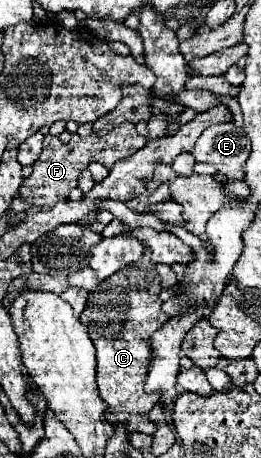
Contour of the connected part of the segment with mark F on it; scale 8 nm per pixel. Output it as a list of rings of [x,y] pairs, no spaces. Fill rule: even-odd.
[[[124,122],[124,124],[116,126],[106,136],[90,134],[90,136],[82,138],[78,134],[72,134],[68,144],[62,144],[58,136],[48,134],[44,140],[42,154],[32,164],[32,176],[26,178],[20,188],[20,196],[22,196],[22,200],[26,200],[32,206],[54,206],[56,202],[62,202],[68,198],[68,192],[72,188],[76,188],[76,184],[78,184],[78,174],[82,170],[86,170],[90,162],[100,162],[106,168],[112,168],[116,160],[124,160],[124,158],[132,156],[144,144],[146,144],[146,140],[136,132],[132,122]]]

